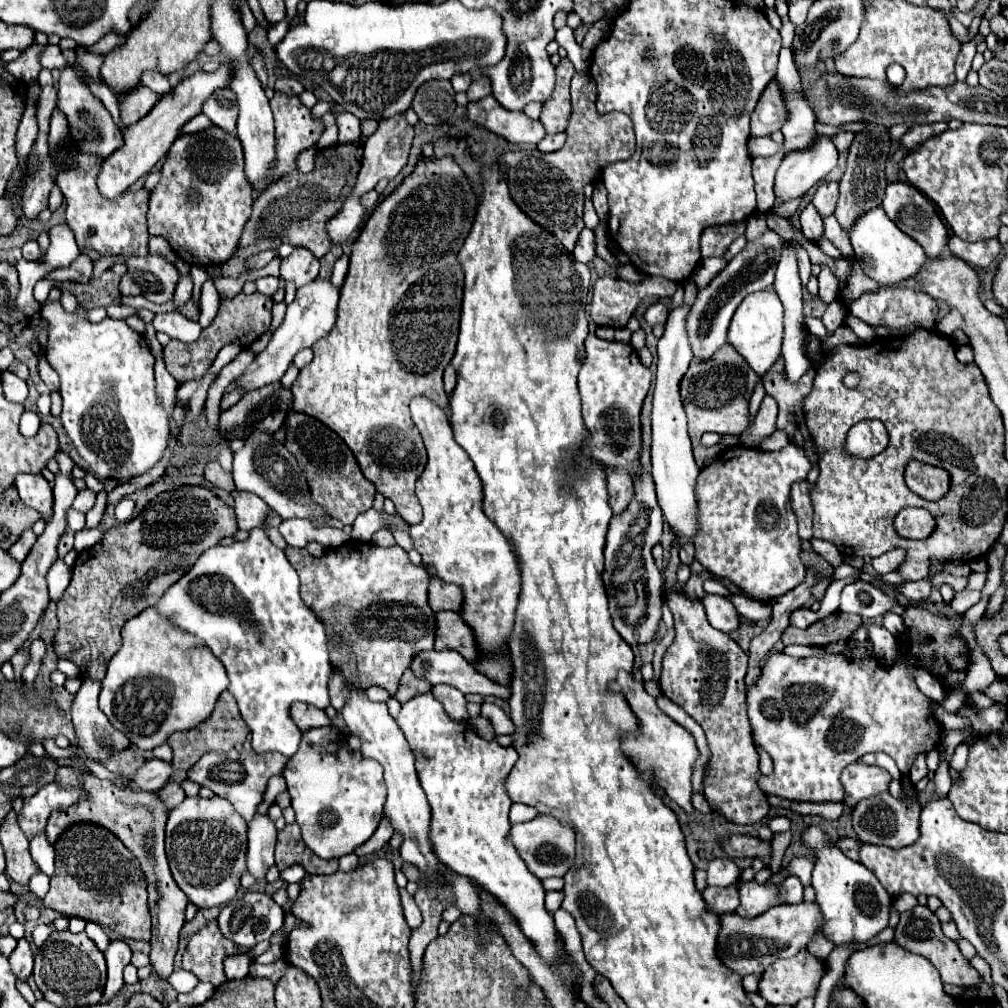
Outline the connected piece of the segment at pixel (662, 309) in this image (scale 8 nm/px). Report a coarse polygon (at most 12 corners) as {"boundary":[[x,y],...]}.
{"boundary":[[664,302],[648,306],[644,318],[650,326],[666,324]]}

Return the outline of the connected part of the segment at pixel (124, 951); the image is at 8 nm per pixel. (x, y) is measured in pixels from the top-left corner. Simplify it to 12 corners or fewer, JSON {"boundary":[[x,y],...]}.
{"boundary":[[110,940],[104,956],[112,998],[124,984],[122,970],[132,950],[124,940]]}

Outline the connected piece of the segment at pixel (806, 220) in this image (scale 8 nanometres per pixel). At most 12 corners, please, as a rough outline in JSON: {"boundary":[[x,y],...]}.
{"boundary":[[812,204],[800,212],[802,232],[818,240],[824,232],[822,218]]}

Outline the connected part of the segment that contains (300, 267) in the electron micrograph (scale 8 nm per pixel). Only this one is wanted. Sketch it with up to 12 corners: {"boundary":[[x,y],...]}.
{"boundary":[[306,248],[282,258],[280,278],[296,286],[318,276],[320,262]]}

